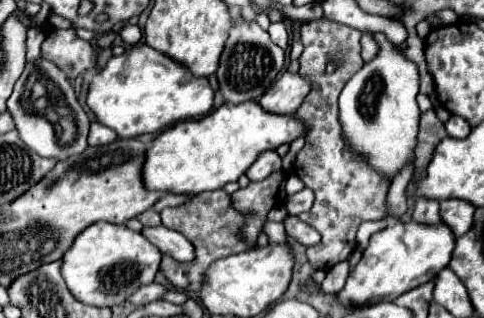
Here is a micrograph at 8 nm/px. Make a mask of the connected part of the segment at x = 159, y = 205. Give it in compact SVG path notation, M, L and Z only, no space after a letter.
M165 195L165 197L161 197L155 205L153 205L153 209L157 211L157 213L161 213L167 205L181 205L181 203L185 203L185 201L189 201L191 197L179 197L179 195Z

